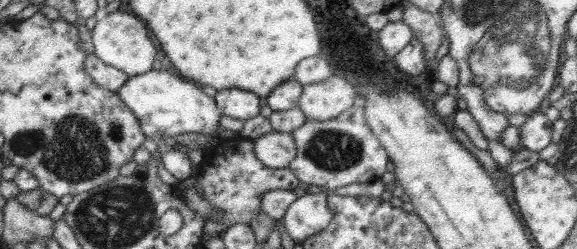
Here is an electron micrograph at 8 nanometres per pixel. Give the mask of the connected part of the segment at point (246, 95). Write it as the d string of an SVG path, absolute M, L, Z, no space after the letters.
M241 88L220 90L216 93L215 101L222 116L245 120L260 114L260 97Z

